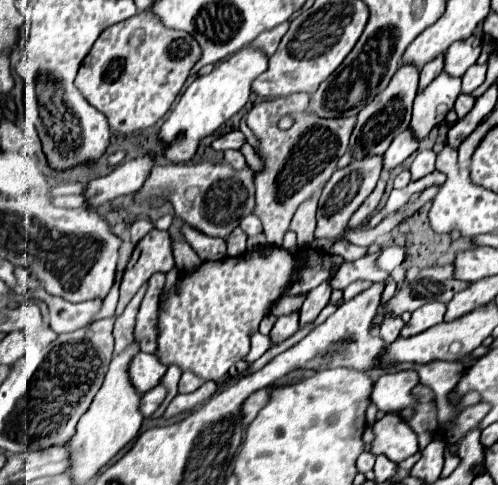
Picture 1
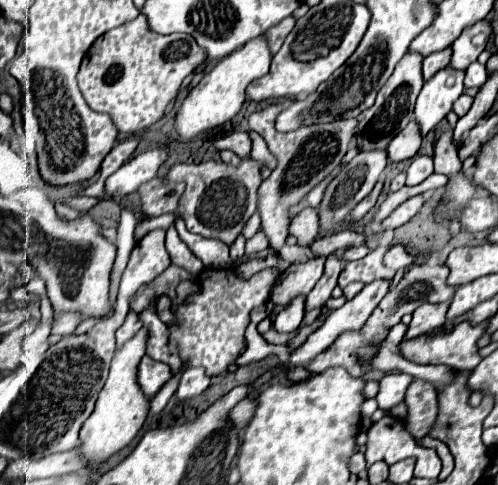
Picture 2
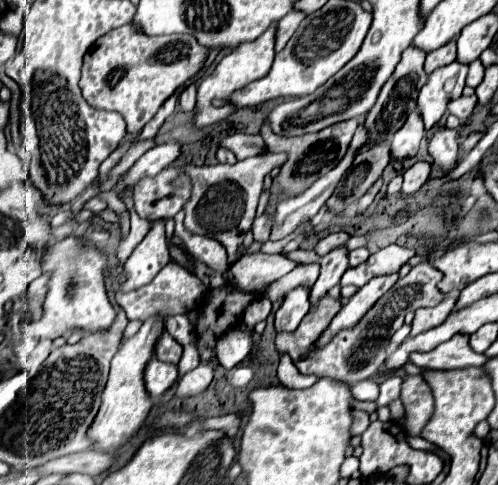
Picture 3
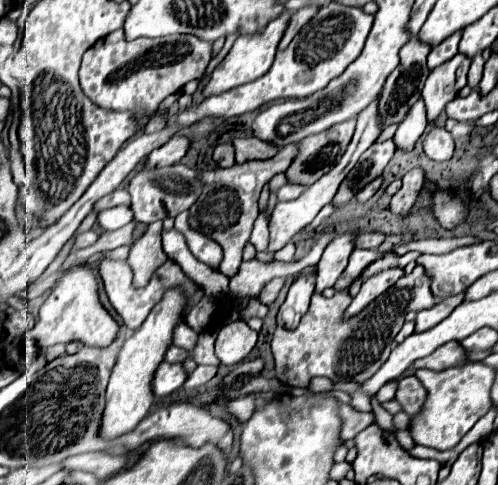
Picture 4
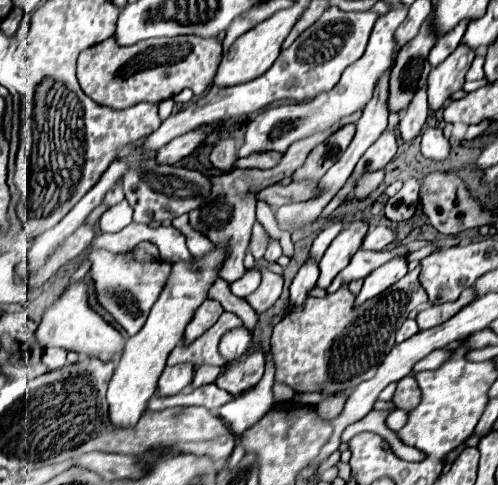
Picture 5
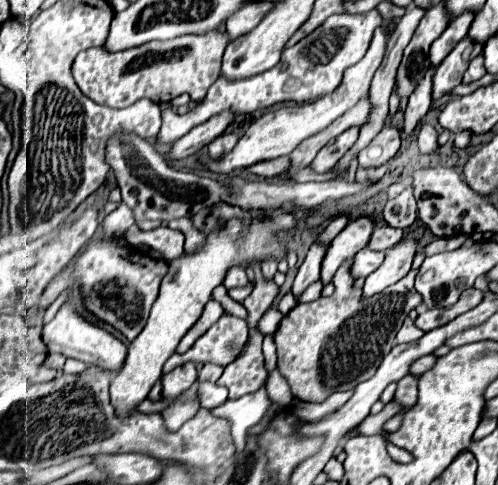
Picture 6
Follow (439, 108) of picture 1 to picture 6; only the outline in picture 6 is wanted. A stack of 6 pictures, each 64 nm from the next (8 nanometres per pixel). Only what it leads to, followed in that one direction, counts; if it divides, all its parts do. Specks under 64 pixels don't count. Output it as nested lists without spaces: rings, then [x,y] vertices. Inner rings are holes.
[[[464,38],[456,44],[456,48],[444,58],[440,66],[434,70],[432,84],[432,100],[440,100],[444,94],[452,92],[458,84],[462,84],[462,76],[470,64],[470,60],[482,52],[482,46]]]

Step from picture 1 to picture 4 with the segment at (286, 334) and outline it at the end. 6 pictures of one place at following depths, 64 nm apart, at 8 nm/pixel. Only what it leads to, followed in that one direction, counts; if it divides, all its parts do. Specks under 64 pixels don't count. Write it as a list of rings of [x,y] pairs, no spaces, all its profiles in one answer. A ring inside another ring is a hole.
[[[314,276],[294,280],[284,304],[278,310],[278,316],[276,316],[278,326],[294,330],[298,326],[300,318],[306,314],[312,294],[314,294]]]

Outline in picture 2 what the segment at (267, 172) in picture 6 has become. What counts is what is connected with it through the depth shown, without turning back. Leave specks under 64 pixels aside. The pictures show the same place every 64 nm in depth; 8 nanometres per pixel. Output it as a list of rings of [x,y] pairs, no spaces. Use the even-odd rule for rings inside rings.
[[[232,132],[232,134],[226,134],[222,138],[218,138],[214,142],[214,146],[218,150],[232,150],[236,152],[240,158],[246,158],[250,154],[250,138],[246,132]]]

